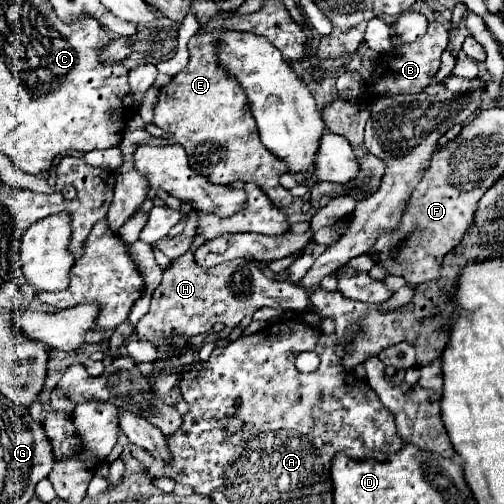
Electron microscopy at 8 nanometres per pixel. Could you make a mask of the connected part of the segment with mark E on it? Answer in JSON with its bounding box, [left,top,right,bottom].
[152,31,292,209]

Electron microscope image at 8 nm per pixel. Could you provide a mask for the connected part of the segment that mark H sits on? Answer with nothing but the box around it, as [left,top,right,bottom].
[136,250,312,345]

